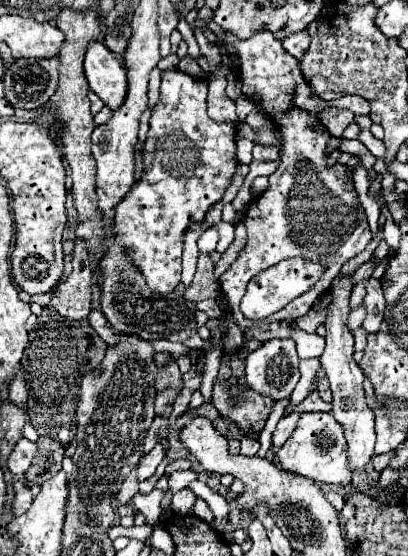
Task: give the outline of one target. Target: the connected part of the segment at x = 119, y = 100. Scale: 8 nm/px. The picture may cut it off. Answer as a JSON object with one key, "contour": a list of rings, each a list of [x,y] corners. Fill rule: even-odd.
{"contour":[[[94,41],[84,61],[86,79],[90,89],[104,101],[104,105],[116,111],[126,99],[126,69],[100,41]]]}

